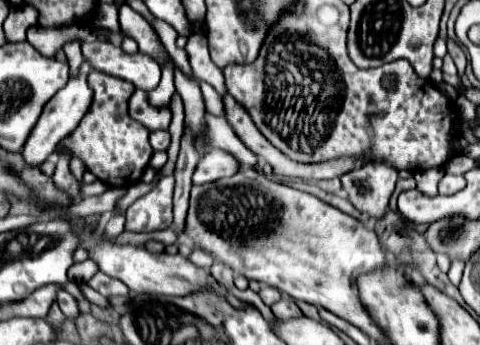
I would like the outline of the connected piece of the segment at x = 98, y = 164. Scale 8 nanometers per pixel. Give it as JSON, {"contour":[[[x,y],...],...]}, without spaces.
{"contour":[[[101,71],[89,73],[89,85],[93,89],[93,103],[79,127],[57,145],[57,153],[67,153],[71,159],[81,159],[85,169],[99,177],[99,181],[105,185],[131,187],[141,181],[141,175],[153,155],[149,145],[149,129],[127,115],[127,99],[135,87],[129,81],[105,75]]]}

